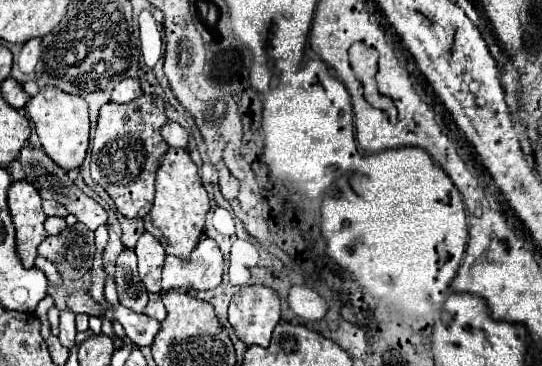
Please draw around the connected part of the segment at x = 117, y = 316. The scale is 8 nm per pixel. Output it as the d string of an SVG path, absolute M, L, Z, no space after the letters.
M122 305L112 307L110 313L112 313L110 317L124 327L128 339L136 347L148 347L148 345L152 345L158 329L160 329L160 323L156 319L150 319L144 313L134 313L134 311L130 311L130 309L122 307Z

